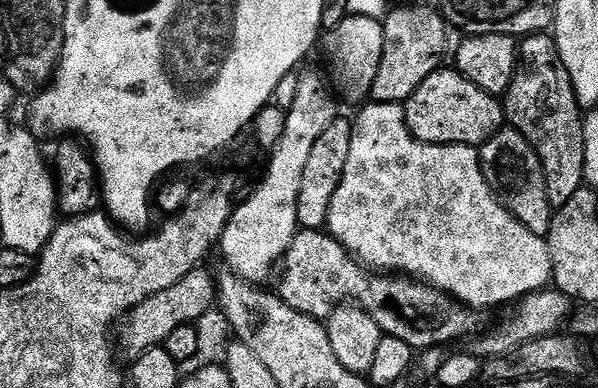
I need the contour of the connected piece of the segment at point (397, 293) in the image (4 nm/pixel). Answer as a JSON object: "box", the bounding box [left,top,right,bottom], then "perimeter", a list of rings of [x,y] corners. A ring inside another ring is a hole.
{"box":[278,230,482,352],"perimeter":[[[297,230],[282,260],[283,267],[278,294],[290,309],[298,309],[300,313],[324,321],[337,314],[339,303],[349,299],[381,327],[379,330],[383,334],[399,337],[417,352],[426,351],[429,347],[444,347],[455,339],[467,340],[482,327],[476,316],[479,314],[473,308],[445,295],[440,288],[407,274],[373,273],[365,269],[336,238],[323,230]]]}

